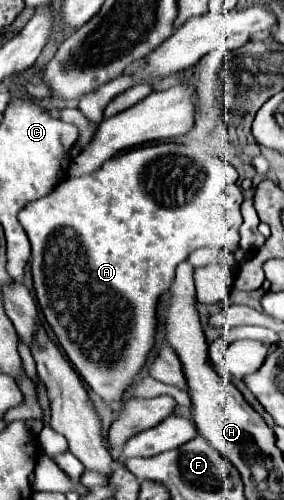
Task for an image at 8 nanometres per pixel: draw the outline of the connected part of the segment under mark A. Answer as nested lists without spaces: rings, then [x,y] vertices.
[[[159,143],[159,145],[151,145],[151,147],[131,149],[127,153],[121,153],[117,157],[109,159],[107,163],[103,163],[103,167],[99,167],[97,171],[93,171],[89,175],[65,179],[51,195],[43,197],[39,201],[31,201],[19,211],[19,223],[23,225],[25,233],[29,235],[31,245],[33,245],[31,271],[33,271],[33,285],[35,285],[35,293],[37,293],[41,311],[43,311],[47,323],[51,325],[51,329],[55,331],[63,351],[67,353],[67,357],[71,359],[71,363],[75,365],[79,375],[83,377],[83,381],[107,403],[121,401],[125,389],[131,387],[133,379],[139,375],[139,371],[147,363],[147,357],[155,343],[157,303],[159,303],[159,297],[171,287],[171,283],[175,279],[175,267],[181,261],[185,261],[199,247],[217,247],[217,249],[225,249],[229,253],[235,253],[241,247],[239,245],[239,227],[241,227],[239,205],[243,201],[243,193],[241,193],[241,187],[237,185],[239,175],[235,171],[235,167],[217,155],[205,155],[203,159],[193,159],[193,157],[187,157],[185,153],[181,153],[181,149],[183,149],[183,145],[179,145],[179,143]]]

